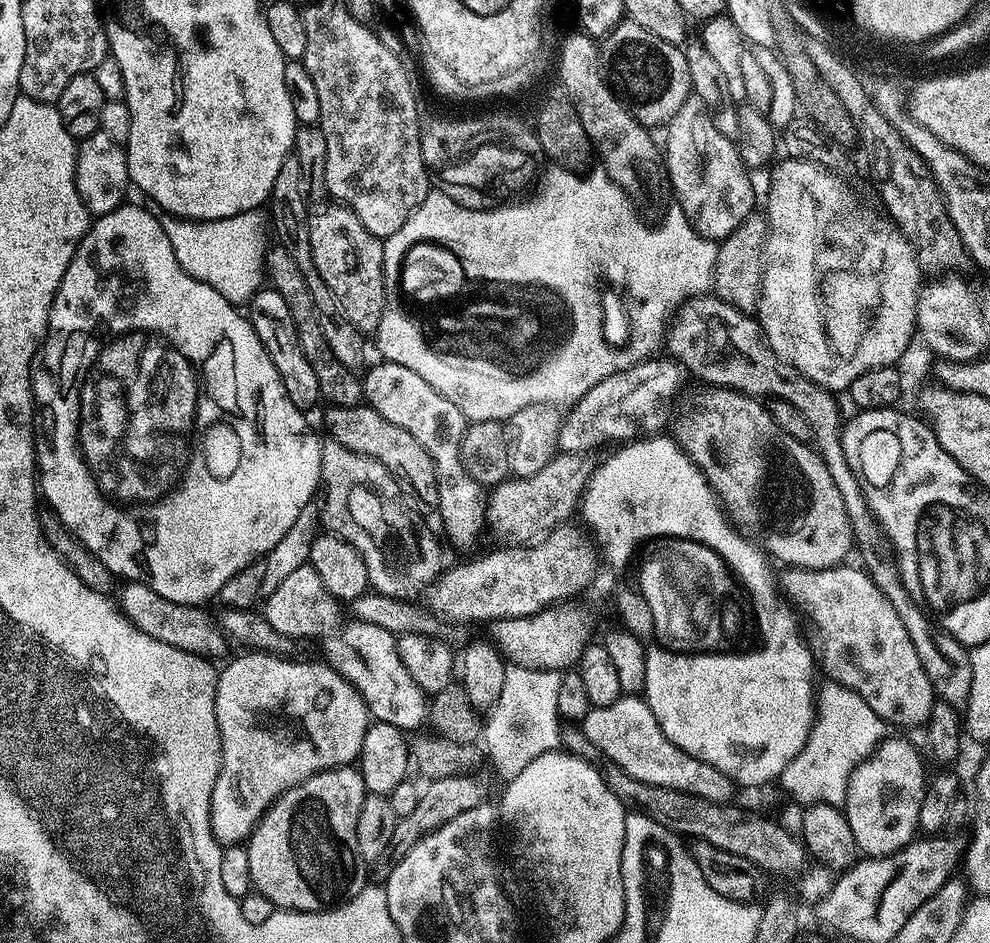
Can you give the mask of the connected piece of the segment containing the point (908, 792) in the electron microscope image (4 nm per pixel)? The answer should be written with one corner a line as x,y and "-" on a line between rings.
902,740
881,741
881,744
854,770
846,790
846,802
842,806
845,818
850,822
857,849
865,857
893,856
908,844
913,843
915,832
920,828
920,807
926,787
926,775
920,766
920,758
910,745

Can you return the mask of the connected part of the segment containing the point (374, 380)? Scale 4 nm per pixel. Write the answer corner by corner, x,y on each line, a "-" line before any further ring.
379,362
368,373
363,373
364,400
369,408
378,410
382,418
394,422
394,426
402,426
406,434
414,437
422,450
430,454
434,462
434,470
438,478
438,515
448,531
448,536
456,544
468,544
486,522
486,492
466,470
460,461
460,447
466,421
462,410
450,402
450,398
442,398
430,382
426,382
414,370
406,366
398,366
387,362

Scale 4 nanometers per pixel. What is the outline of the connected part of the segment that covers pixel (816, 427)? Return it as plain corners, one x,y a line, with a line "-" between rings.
705,294
701,297
697,297
695,300
689,300
688,303
680,309
678,313
678,319
680,320
677,322
677,324
675,321
675,323
671,325
670,331
667,333
666,348
669,348
669,350
672,351
669,352
671,359
675,360
678,364
684,365
685,369
687,369
691,375
693,372
694,375
701,376
701,378
704,379
706,383
712,384
708,386
719,386
724,390
743,392
745,396
755,396
757,398
765,398
764,396
768,396
767,398
771,398
772,400
785,400
786,402
790,402
790,406
795,406
795,408
801,412
802,418
806,418
806,422
810,422
810,426
812,427
814,447
816,451
819,452
820,457
822,458
822,462
826,466
826,470
830,470
830,478
834,478
834,486
838,486
838,495
842,497
842,502
846,506
846,518
850,518
850,530
852,531
854,537
854,548
857,553
860,551
861,561
859,560
859,563
862,565
864,571
868,573
870,579
874,582
874,586
878,586
878,590
882,590
882,594
886,594
886,598
890,602
890,606
894,606
894,610
898,610
898,618
902,618
902,626
906,626
906,634
910,634
910,642
914,642
914,650
918,650
918,658
922,662
922,670
926,670
926,678
930,678
930,686
932,687
933,693
935,693
935,695
939,697
943,703
953,706
963,705
964,701
967,700
968,694
970,692
970,678
972,677
972,657
970,655
969,649
965,647
965,645
957,642
955,636
951,636
948,632
944,631
944,629
936,623
935,619
933,619
933,617
929,615
929,613
925,611
923,607
921,607
918,601
915,600
906,590
906,586
900,577
900,566
898,563
896,550
892,547
892,538
888,535
887,532
885,532
884,527
880,525
880,519
877,518
875,514
870,510
870,506
866,502
864,491
860,485
860,479
856,477
854,470
850,470
850,462
846,462
846,454
842,450
842,416
840,420
840,408
838,405
836,405
837,397
833,395
829,389
818,386
814,382
810,382
810,378
806,378
801,374
801,372
797,370
797,368
795,368
794,365
787,364
787,362
783,360
783,358
781,358
780,355
773,348
771,348
771,346
768,345
767,340
764,339
764,329
761,328
759,319
757,319
755,315
749,314
747,312
739,312
738,309
734,307
734,305
727,304
725,300
721,300
715,295

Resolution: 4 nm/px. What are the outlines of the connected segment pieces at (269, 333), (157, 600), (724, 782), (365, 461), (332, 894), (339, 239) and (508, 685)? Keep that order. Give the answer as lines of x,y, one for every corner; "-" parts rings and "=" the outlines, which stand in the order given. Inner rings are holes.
271,286
261,287
260,291
252,295
251,308
250,319
254,330
258,334
262,346
266,346
266,354
270,354
270,358
278,370
278,374
282,378
282,386
286,386
286,394
290,398
290,402
294,402
294,406
298,406
302,410
309,410
308,408
314,407
316,403
321,403
322,397
318,378
314,375
314,366
310,366
310,362
306,362
306,354
302,354
294,318
290,314
282,294
278,294
=
127,581
120,592
120,612
131,621
134,627
144,634
149,634
158,642
174,646
176,649
186,650
196,656
217,658
224,650
226,638
222,632
212,625
211,619
202,612
197,605
178,604
170,602
165,596
158,594
153,588
144,583
=
624,694
620,699
610,702
610,706
589,708
582,721
582,731
593,749
608,759
609,765
620,768
638,782
684,792
703,800
712,800
715,804
733,799
731,778
674,746
674,742
662,734
662,726
658,726
658,718
654,718
648,701
639,695
=
328,438
320,449
320,482
324,504
319,509
319,519
331,535
342,537
356,547
358,554
362,554
368,571
368,583
373,589
377,588
384,596
392,596
393,601
406,600
414,598
414,595
417,597
440,575
445,564
440,557
439,544
424,525
423,518
419,516
421,513
413,507
382,462
=
345,766
314,774
306,778
306,782
277,796
246,841
253,889
270,898
280,910
330,912
342,904
349,904
366,883
366,864
358,854
358,810
362,810
365,795
359,771
=
328,202
325,208
320,208
317,212
315,209
308,217
308,229
310,254
314,258
314,266
322,282
330,286
339,315
352,323
360,333
375,333
384,313
384,245
381,237
370,234
370,230
362,226
358,214
339,202
=
517,664
508,668
502,684
502,693
487,711
481,731
482,745
484,744
495,770
503,777
503,781
517,777
530,762
542,754
559,749
562,742
562,718
557,713
560,677
555,669
527,668

